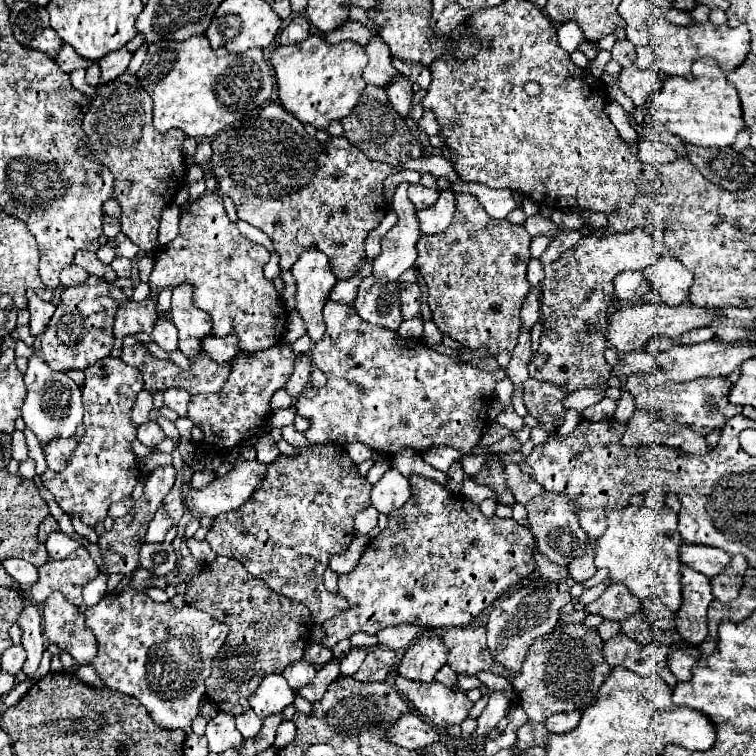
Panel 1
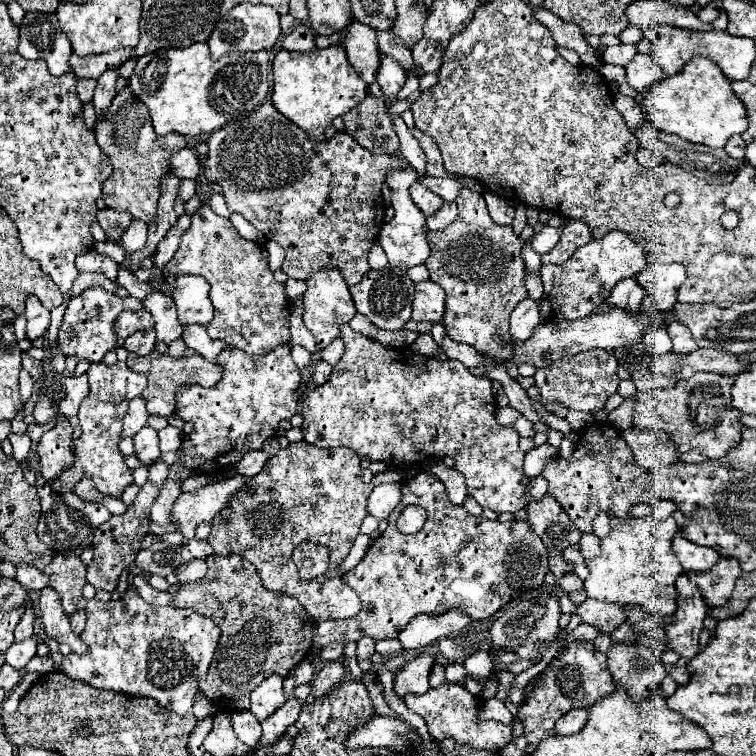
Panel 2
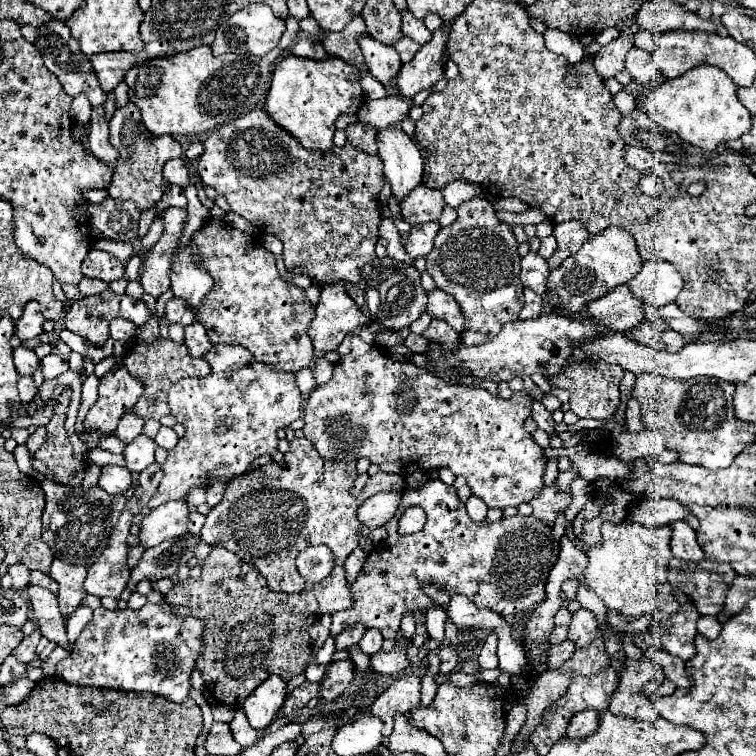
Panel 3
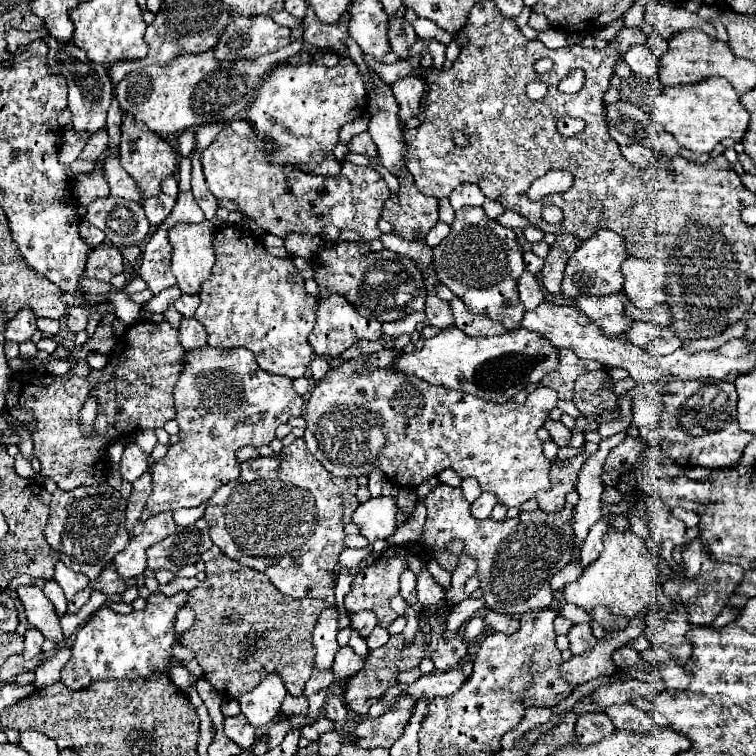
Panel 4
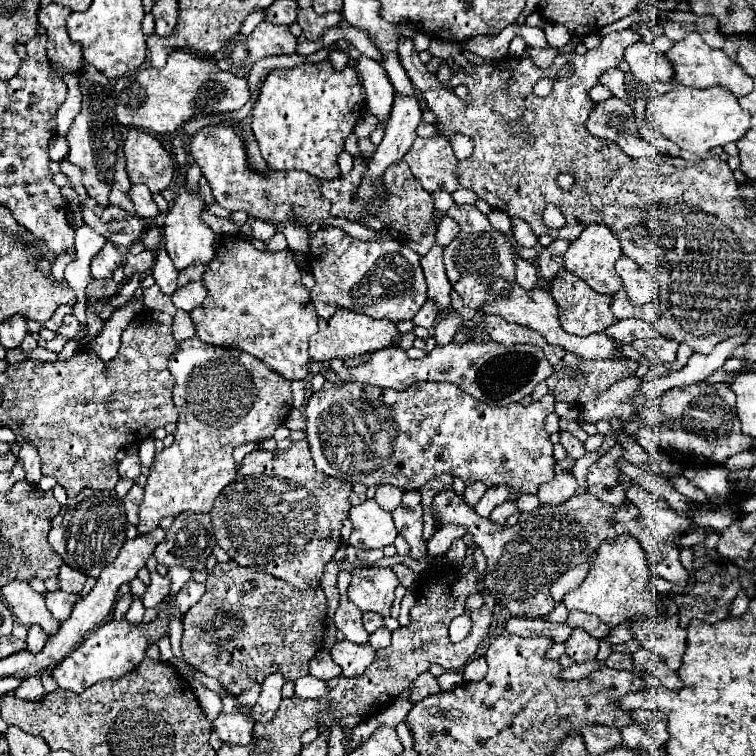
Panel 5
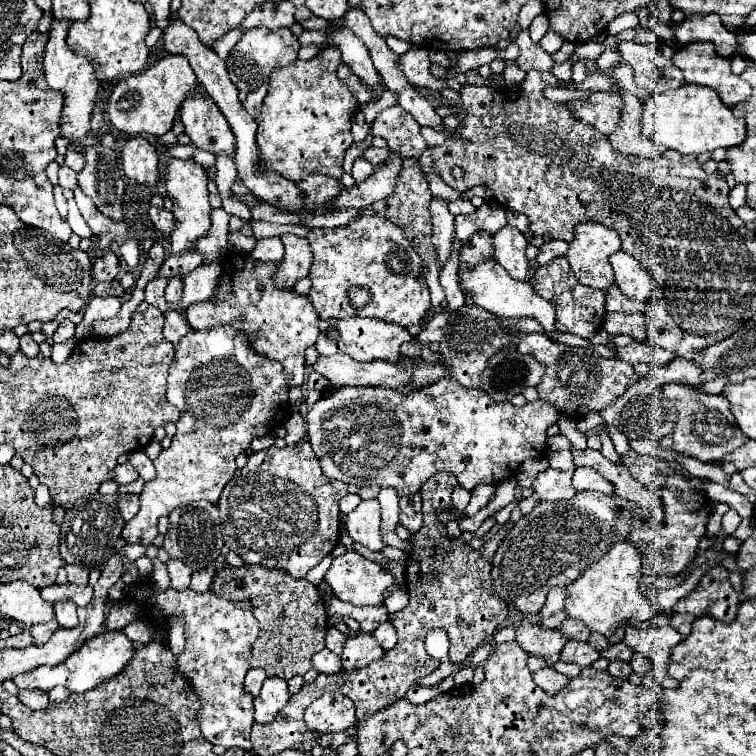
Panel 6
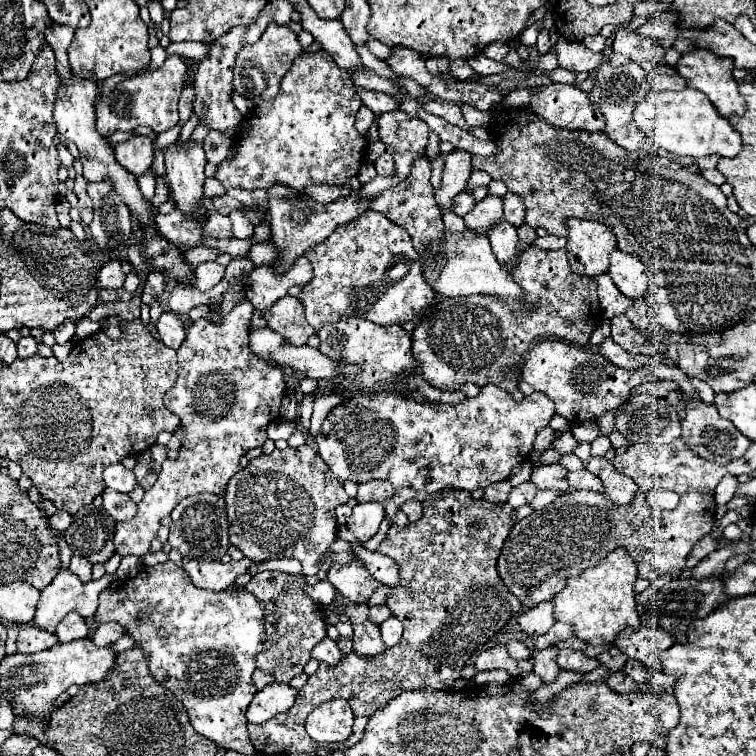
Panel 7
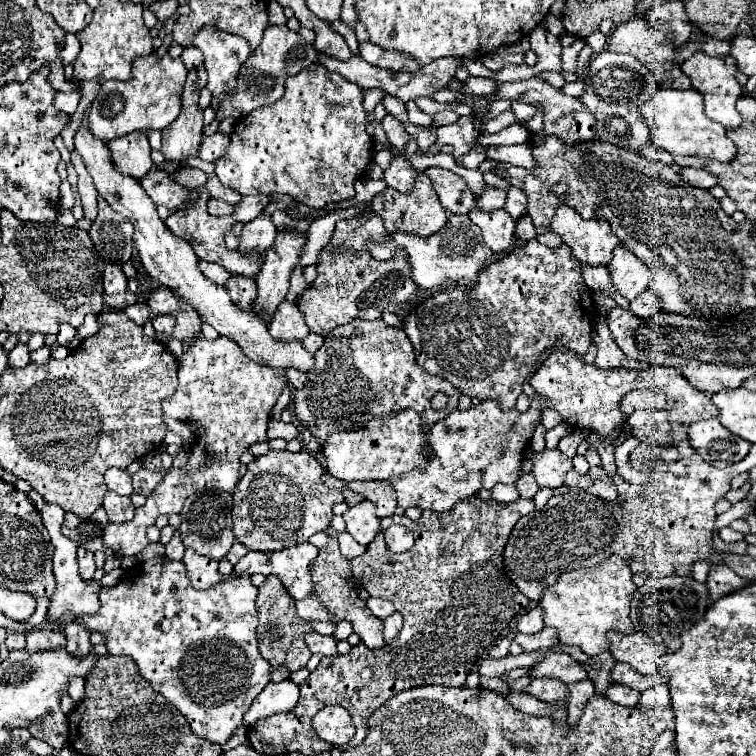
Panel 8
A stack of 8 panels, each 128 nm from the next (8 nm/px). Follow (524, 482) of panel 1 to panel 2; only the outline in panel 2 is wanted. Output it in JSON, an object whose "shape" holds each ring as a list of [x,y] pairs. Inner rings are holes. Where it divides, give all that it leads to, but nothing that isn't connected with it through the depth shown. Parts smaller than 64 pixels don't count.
{"shape":[[[537,476],[532,480],[530,498],[532,498],[532,500],[538,500],[538,498],[542,498],[542,496],[546,494],[546,490],[548,490],[548,480],[542,478],[542,476]]]}

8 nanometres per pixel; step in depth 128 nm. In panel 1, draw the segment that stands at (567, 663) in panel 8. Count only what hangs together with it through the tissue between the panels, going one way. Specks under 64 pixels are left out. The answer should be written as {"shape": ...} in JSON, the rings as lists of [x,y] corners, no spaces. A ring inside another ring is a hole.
{"shape":[[[612,584],[604,590],[604,594],[586,604],[586,612],[588,614],[598,614],[602,616],[604,620],[626,620],[628,616],[640,612],[640,600],[634,598],[626,586],[618,586],[618,584]]]}

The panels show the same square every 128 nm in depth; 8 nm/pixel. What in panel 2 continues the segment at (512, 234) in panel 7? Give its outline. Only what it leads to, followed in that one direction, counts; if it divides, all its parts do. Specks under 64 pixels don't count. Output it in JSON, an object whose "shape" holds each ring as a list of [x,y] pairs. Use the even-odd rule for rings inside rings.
{"shape":[[[524,298],[512,312],[510,316],[510,334],[514,336],[514,340],[526,340],[534,326],[540,322],[540,310],[538,310],[538,302],[532,298]]]}

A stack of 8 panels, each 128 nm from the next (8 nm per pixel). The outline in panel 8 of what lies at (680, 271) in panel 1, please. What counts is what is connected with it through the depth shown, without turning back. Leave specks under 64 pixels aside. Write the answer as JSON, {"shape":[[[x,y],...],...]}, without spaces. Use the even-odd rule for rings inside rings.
{"shape":[[[622,244],[614,250],[614,258],[608,264],[608,272],[610,272],[610,280],[614,288],[626,300],[634,300],[640,292],[648,288],[652,280],[648,266],[644,266],[644,262]]]}

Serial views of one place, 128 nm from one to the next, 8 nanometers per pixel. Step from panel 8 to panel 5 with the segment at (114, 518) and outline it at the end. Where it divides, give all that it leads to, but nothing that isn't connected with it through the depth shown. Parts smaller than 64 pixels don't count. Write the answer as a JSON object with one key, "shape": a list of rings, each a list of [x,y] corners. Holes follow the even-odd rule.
{"shape":[[[132,486],[132,490],[124,496],[124,508],[126,508],[126,518],[130,524],[136,524],[138,522],[138,506],[142,502],[142,494],[144,490],[140,486]]]}

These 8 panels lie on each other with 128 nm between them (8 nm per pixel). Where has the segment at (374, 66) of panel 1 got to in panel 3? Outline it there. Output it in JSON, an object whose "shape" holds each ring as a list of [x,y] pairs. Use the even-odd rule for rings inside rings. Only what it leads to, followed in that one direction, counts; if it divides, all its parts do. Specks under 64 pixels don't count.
{"shape":[[[354,16],[354,20],[350,20],[350,24],[342,32],[322,32],[320,42],[330,56],[336,56],[354,66],[360,66],[364,64],[364,58],[356,38],[364,32],[366,32],[364,20],[360,16]]]}

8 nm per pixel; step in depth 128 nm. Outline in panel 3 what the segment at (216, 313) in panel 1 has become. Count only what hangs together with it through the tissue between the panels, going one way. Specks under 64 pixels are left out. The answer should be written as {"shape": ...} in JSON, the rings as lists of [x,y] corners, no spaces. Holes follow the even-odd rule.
{"shape":[[[208,220],[204,228],[194,232],[192,242],[200,250],[200,266],[210,272],[214,278],[214,288],[203,300],[203,306],[196,309],[196,320],[208,330],[208,338],[212,344],[240,344],[252,352],[252,356],[268,364],[276,372],[292,372],[310,366],[314,356],[314,346],[308,338],[308,324],[314,318],[314,304],[308,302],[302,288],[282,280],[276,270],[276,258],[260,246],[260,242],[250,234],[232,228],[230,224]],[[114,318],[110,322],[110,336],[120,342],[128,342],[136,334],[136,326],[132,322],[126,322],[124,318]]]}

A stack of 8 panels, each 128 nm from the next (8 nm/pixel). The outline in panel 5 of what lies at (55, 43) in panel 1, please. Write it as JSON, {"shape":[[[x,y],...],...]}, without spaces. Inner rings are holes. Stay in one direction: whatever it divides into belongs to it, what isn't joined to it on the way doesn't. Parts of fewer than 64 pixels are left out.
{"shape":[[[86,64],[82,68],[82,74],[78,74],[80,90],[82,90],[82,110],[76,116],[70,134],[68,134],[68,160],[76,164],[84,174],[84,188],[88,196],[92,196],[100,206],[108,206],[108,194],[112,192],[112,182],[116,174],[116,154],[108,152],[108,142],[114,136],[114,126],[118,124],[114,118],[114,96],[112,96],[112,84],[106,76],[98,74],[94,66]]]}

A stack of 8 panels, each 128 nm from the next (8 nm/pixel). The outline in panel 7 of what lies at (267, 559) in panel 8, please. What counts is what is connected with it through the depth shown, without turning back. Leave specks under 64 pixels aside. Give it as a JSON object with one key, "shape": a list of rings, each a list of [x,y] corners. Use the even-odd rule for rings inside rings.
{"shape":[[[182,558],[182,568],[186,570],[186,574],[192,578],[196,588],[204,588],[204,590],[226,590],[228,586],[232,586],[236,582],[236,578],[240,574],[246,574],[252,566],[256,566],[258,562],[250,560],[250,558],[242,558],[238,562],[230,562],[230,564],[222,564],[222,562],[198,562],[192,558]],[[320,580],[314,586],[304,584],[304,594],[308,598],[312,598],[314,602],[318,602],[320,606],[328,606],[334,600],[334,586],[328,580],[324,580],[324,582]]]}

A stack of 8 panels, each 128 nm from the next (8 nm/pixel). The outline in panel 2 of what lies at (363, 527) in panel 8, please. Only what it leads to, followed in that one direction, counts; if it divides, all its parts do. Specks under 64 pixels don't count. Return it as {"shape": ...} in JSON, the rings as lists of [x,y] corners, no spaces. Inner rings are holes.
{"shape":[[[378,484],[368,496],[366,510],[376,520],[386,520],[400,502],[400,484]]]}

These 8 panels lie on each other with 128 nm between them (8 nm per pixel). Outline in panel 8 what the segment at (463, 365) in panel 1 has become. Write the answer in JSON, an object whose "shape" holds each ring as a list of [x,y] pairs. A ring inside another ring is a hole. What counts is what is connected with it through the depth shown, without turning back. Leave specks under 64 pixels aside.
{"shape":[[[538,394],[530,402],[528,412],[498,410],[498,402],[486,400],[476,408],[454,410],[446,420],[432,428],[422,426],[414,410],[394,418],[376,418],[366,430],[330,432],[324,446],[326,466],[340,480],[386,480],[396,490],[398,506],[416,506],[420,510],[450,510],[456,502],[478,494],[482,488],[496,484],[516,484],[522,460],[534,428],[540,424],[540,414],[546,410],[544,398]],[[424,446],[432,448],[432,458],[426,458]]]}

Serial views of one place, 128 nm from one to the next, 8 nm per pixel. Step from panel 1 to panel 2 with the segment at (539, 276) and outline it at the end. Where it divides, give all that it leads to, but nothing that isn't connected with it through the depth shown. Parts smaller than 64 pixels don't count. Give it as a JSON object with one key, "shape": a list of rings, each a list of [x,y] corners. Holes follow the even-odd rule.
{"shape":[[[530,242],[524,244],[524,248],[522,248],[522,258],[524,258],[524,264],[526,264],[526,270],[528,270],[528,272],[538,272],[538,270],[540,270],[540,266],[542,266],[540,254],[532,250]]]}

